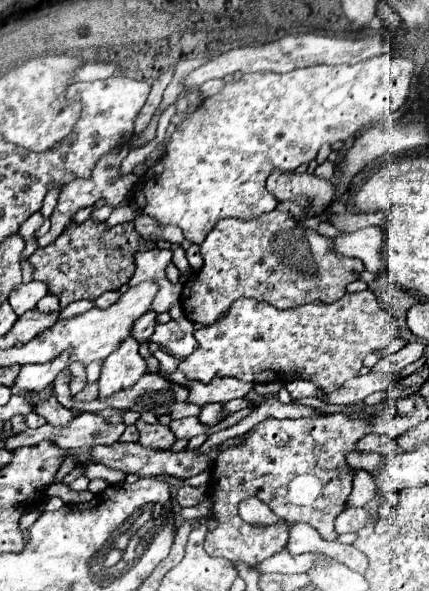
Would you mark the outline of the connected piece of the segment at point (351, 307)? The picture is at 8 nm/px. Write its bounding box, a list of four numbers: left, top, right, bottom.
[178,290,398,394]

